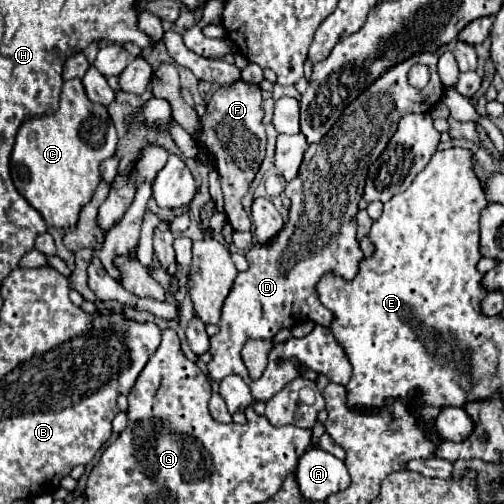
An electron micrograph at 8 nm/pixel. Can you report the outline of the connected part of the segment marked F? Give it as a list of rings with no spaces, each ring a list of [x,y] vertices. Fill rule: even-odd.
[[[242,79],[226,87],[222,85],[208,101],[206,113],[200,117],[198,145],[210,153],[212,163],[220,175],[224,211],[234,231],[250,231],[252,225],[248,213],[242,207],[242,197],[246,195],[250,183],[254,181],[266,153],[266,129],[262,117],[264,109],[260,89]]]

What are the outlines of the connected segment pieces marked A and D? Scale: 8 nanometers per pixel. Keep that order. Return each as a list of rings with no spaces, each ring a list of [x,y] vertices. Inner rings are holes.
[[[312,447],[298,461],[296,483],[306,501],[324,501],[328,495],[348,489],[350,475],[344,461]]]
[[[420,53],[420,55],[406,59],[404,63],[396,65],[396,67],[388,69],[376,83],[372,83],[364,93],[358,95],[358,99],[354,103],[350,103],[344,109],[342,119],[338,119],[332,125],[332,129],[324,135],[324,139],[320,139],[316,145],[306,149],[304,161],[300,165],[296,179],[292,179],[284,189],[286,197],[290,197],[290,201],[292,201],[288,223],[284,225],[284,229],[278,233],[278,237],[272,243],[254,245],[252,249],[248,249],[248,253],[246,253],[248,269],[236,275],[232,291],[228,293],[228,299],[224,301],[222,317],[220,317],[220,323],[218,323],[220,333],[210,339],[212,341],[212,345],[210,345],[212,361],[208,363],[208,371],[210,371],[210,377],[214,381],[222,381],[226,375],[236,373],[248,383],[254,399],[266,403],[286,383],[290,383],[292,379],[296,379],[300,375],[300,371],[294,367],[294,363],[282,351],[270,351],[268,367],[266,367],[264,375],[260,379],[252,381],[248,377],[248,371],[246,371],[246,365],[240,357],[240,351],[242,351],[246,339],[258,339],[258,337],[270,339],[282,327],[292,327],[300,321],[314,321],[318,325],[330,325],[332,323],[332,313],[328,313],[328,309],[320,303],[320,299],[316,295],[316,283],[326,273],[340,275],[342,279],[354,279],[356,277],[358,265],[364,259],[364,253],[362,253],[358,239],[356,239],[356,227],[358,227],[356,225],[356,213],[358,213],[358,201],[362,199],[362,193],[364,193],[366,171],[380,157],[380,153],[388,145],[390,137],[396,133],[396,127],[398,127],[398,121],[402,119],[402,115],[406,115],[406,113],[428,113],[442,99],[444,85],[438,77],[436,63],[438,63],[438,55]],[[416,63],[428,65],[428,69],[430,69],[430,83],[424,89],[414,89],[408,83],[408,71]]]

